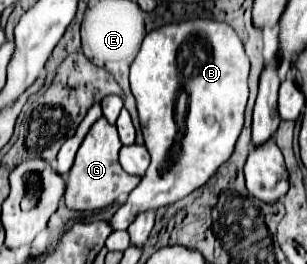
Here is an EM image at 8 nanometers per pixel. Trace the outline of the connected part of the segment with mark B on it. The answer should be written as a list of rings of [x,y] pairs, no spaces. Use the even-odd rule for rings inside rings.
[[[188,19],[180,23],[162,25],[144,37],[142,49],[130,65],[130,89],[136,99],[140,129],[152,163],[138,187],[130,193],[128,201],[116,211],[112,219],[114,231],[128,229],[132,219],[142,211],[158,209],[184,199],[188,193],[202,187],[216,173],[216,169],[230,159],[244,127],[244,109],[248,101],[248,71],[250,61],[244,53],[240,37],[230,25],[224,25],[222,21]],[[176,111],[186,113],[184,129],[180,129],[176,123]]]

